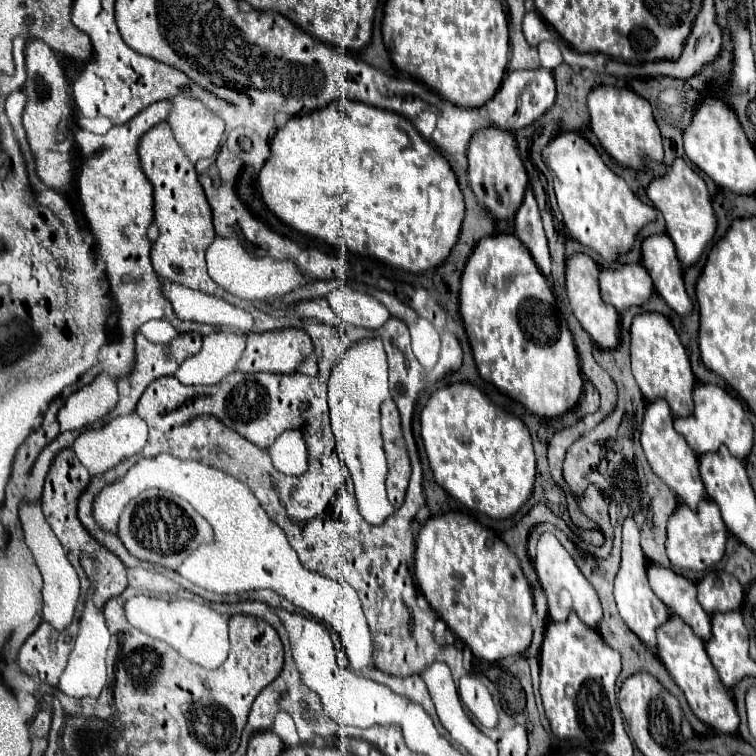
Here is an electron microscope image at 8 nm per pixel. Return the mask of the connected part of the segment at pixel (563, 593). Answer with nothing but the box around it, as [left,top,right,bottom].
[534,533,602,627]

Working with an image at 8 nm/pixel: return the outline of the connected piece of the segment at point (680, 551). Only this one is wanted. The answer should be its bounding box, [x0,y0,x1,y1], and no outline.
[666,499,726,571]

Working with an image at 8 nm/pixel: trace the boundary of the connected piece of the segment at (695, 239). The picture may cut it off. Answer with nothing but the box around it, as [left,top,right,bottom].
[646,159,718,269]

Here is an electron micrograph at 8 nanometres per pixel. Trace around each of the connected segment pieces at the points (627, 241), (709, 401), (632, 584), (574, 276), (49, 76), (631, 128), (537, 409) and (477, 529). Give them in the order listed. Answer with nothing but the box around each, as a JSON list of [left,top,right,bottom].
[[542,133,656,263],[674,383,754,459],[614,519,670,647],[566,253,620,349],[24,41,74,193],[588,85,664,171],[460,233,584,417],[414,511,534,663]]

